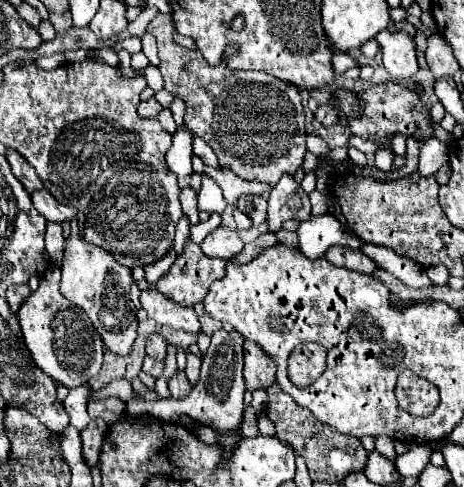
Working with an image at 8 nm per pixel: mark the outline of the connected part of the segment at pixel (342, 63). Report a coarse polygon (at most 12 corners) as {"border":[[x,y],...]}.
{"border":[[333,53],[331,67],[345,73],[357,63],[347,53]]}

